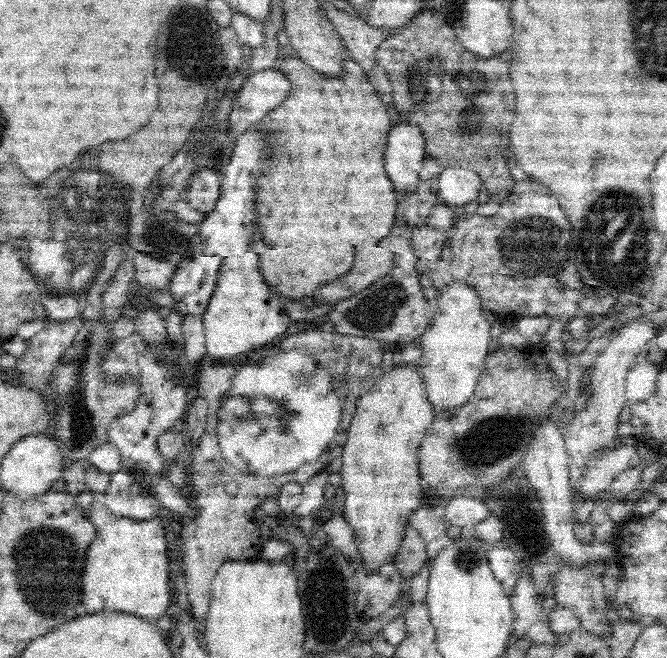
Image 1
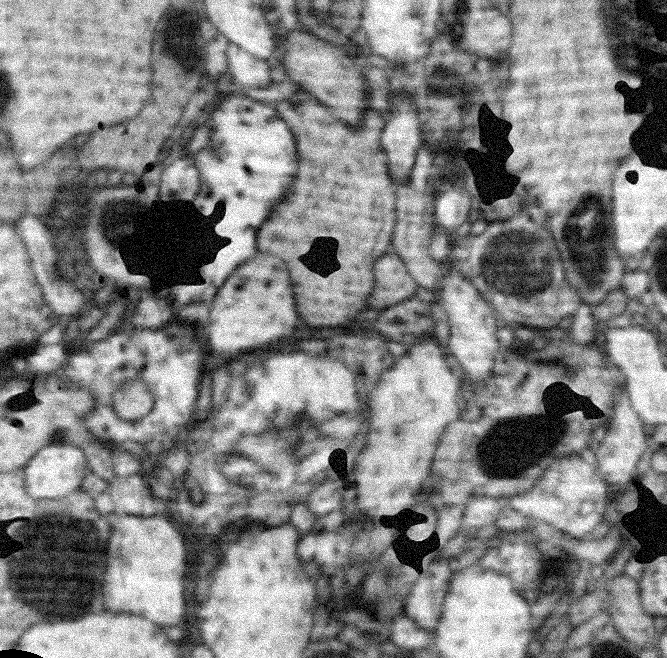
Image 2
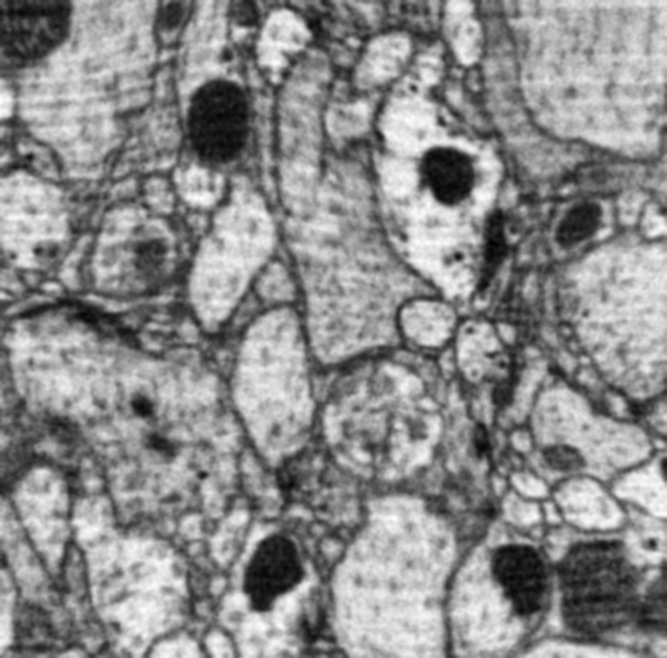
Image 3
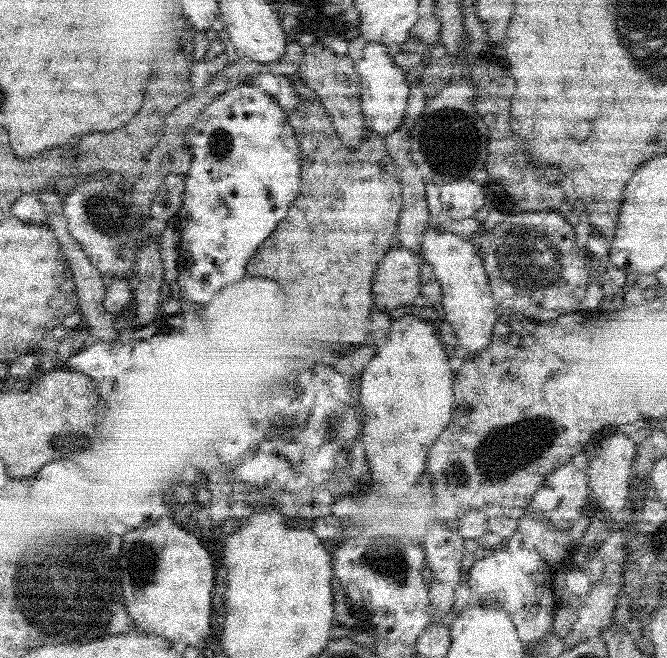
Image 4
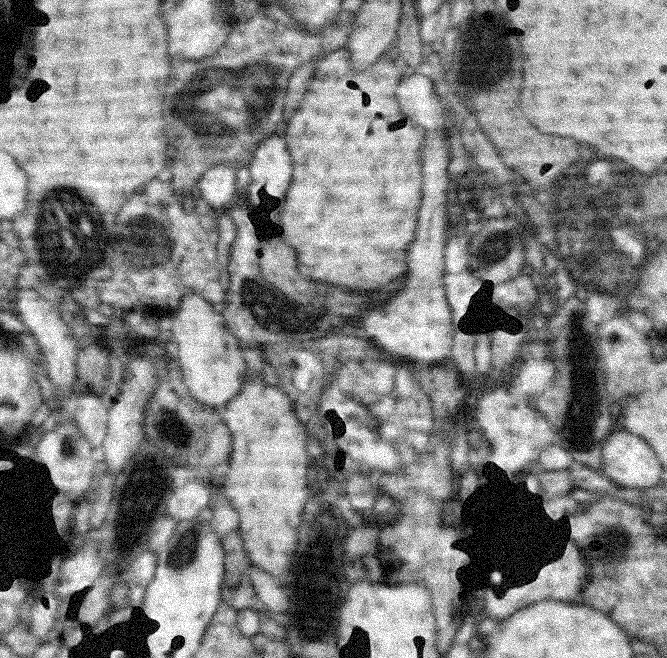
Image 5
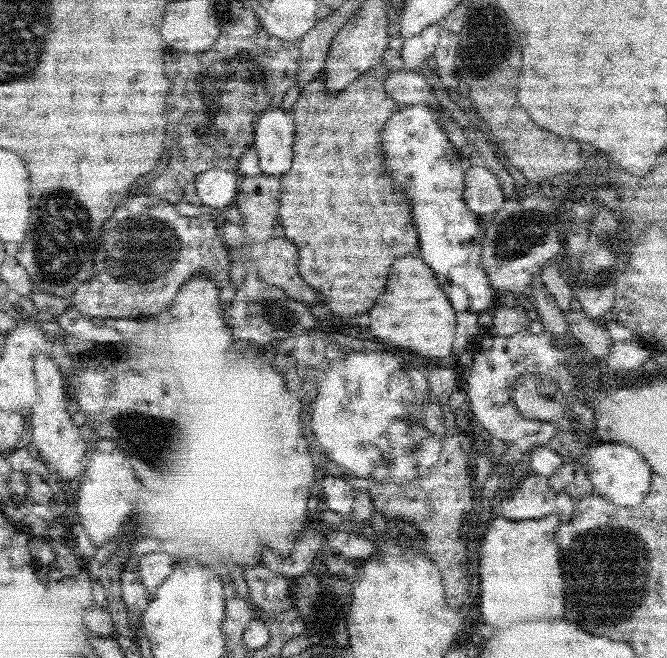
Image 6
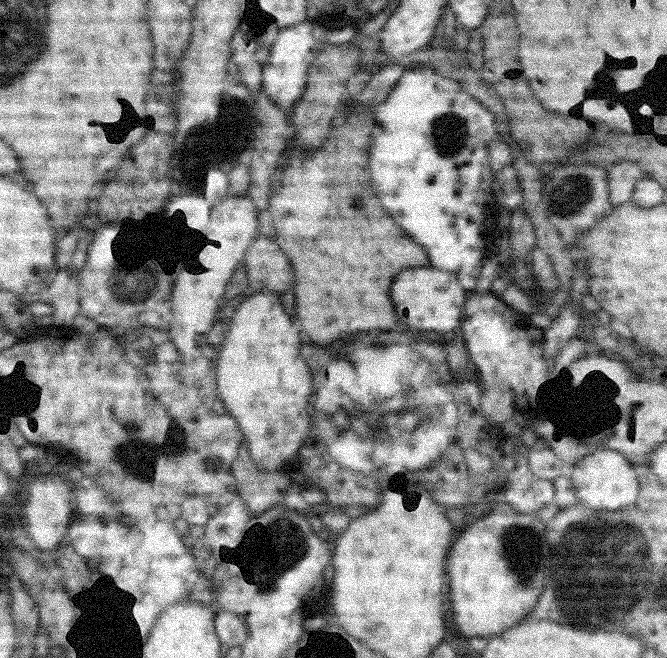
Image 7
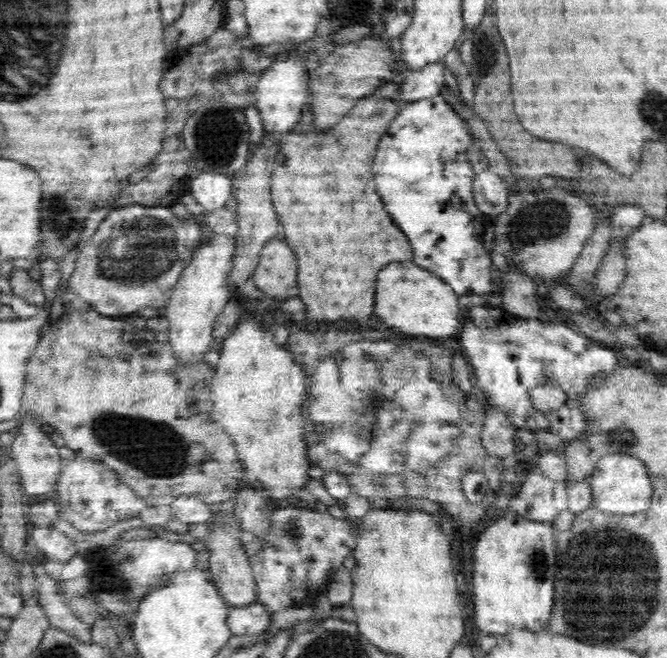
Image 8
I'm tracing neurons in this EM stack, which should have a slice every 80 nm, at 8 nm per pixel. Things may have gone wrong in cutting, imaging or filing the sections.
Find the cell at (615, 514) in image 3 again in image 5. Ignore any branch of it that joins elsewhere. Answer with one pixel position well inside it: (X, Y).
(630, 461)

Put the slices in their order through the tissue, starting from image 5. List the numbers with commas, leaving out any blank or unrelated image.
5, 1, 6, 2, 8, 4, 7, 3

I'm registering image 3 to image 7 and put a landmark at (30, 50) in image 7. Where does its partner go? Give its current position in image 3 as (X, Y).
(57, 39)

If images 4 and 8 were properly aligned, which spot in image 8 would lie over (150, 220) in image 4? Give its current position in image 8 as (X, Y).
(513, 219)

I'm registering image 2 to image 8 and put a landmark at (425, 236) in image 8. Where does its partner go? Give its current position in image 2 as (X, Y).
(241, 231)

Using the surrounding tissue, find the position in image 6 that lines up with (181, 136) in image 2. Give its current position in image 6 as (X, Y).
(486, 141)

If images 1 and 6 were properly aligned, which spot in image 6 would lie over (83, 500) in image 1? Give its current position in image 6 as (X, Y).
(572, 502)

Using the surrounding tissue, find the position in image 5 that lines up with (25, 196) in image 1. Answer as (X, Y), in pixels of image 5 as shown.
(659, 183)

